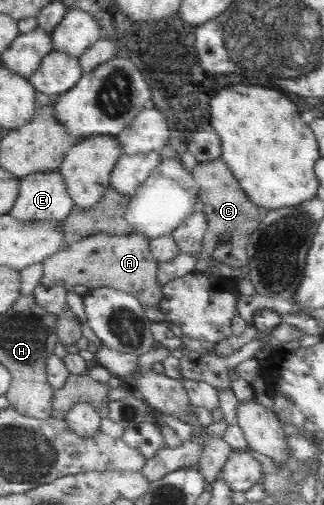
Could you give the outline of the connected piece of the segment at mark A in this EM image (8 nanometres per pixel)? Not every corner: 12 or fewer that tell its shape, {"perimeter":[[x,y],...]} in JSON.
{"perimeter":[[94,234],[43,261],[41,284],[113,288],[160,305],[144,234]]}

